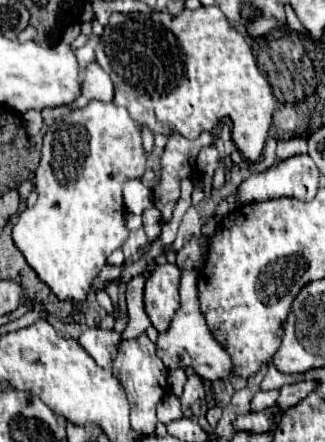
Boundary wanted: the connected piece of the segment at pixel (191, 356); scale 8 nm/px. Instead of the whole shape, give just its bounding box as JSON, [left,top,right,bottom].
[155,270,233,380]

